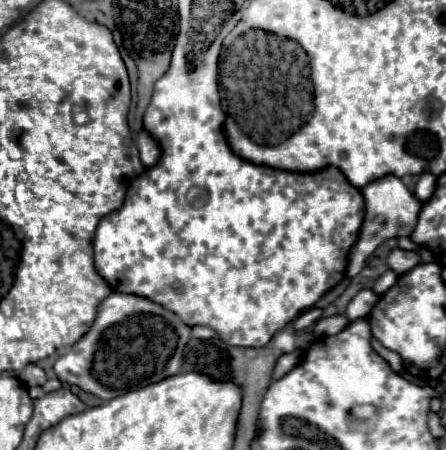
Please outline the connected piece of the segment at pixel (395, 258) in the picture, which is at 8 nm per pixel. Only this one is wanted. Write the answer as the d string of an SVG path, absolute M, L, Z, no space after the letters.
M392 249L390 255L388 255L388 267L390 267L394 273L398 273L398 275L410 271L410 269L416 267L420 261L422 261L422 257L420 257L418 251Z

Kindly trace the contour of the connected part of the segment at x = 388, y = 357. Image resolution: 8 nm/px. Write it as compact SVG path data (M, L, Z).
M372 339L372 347L374 347L374 351L394 369L394 371L402 371L402 359L400 359L400 355L396 355L394 351L388 351L380 341L376 341L376 339Z

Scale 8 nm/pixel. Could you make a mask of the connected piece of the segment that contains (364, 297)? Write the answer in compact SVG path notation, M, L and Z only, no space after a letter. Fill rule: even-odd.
M362 289L362 291L348 303L344 315L346 315L350 321L364 319L364 317L372 311L372 307L376 305L376 301L378 301L378 295L374 295L372 289Z

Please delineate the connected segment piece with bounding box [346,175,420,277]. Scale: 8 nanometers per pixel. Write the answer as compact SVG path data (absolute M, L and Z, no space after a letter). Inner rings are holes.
M386 175L384 179L378 179L376 183L370 183L368 187L362 189L362 195L364 195L364 203L366 203L366 215L364 215L364 223L362 223L358 241L352 245L350 255L348 255L348 267L346 267L346 275L348 277L358 275L362 271L366 259L386 239L400 237L400 235L408 237L414 231L414 227L416 227L416 215L420 211L420 201L394 175ZM400 223L406 223L406 231L404 231L404 225L400 225Z

